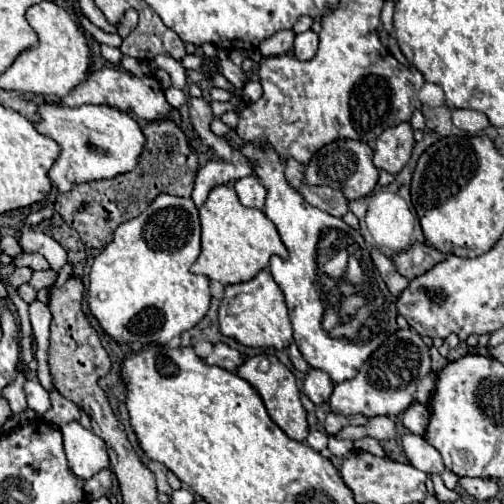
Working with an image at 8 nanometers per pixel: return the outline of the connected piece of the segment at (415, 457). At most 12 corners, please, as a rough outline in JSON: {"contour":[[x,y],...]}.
{"contour":[[415,434],[403,436],[407,460],[433,476],[445,470],[441,454]]}

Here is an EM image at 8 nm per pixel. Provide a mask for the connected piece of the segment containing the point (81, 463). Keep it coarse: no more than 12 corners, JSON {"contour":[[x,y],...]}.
{"contour":[[79,422],[61,426],[69,470],[87,480],[109,466],[105,442]]}

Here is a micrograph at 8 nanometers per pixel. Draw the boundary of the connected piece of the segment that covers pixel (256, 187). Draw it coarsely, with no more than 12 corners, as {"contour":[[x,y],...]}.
{"contour":[[257,176],[235,182],[239,200],[247,208],[263,210],[267,190]]}

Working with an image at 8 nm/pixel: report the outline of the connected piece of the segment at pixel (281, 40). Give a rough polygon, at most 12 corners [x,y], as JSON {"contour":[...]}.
{"contour":[[281,30],[259,44],[263,56],[287,54],[295,32]]}

